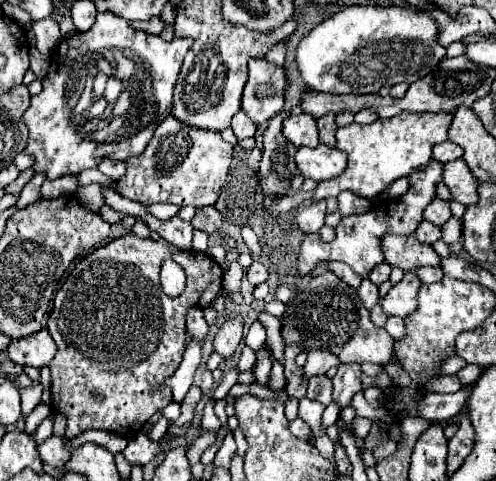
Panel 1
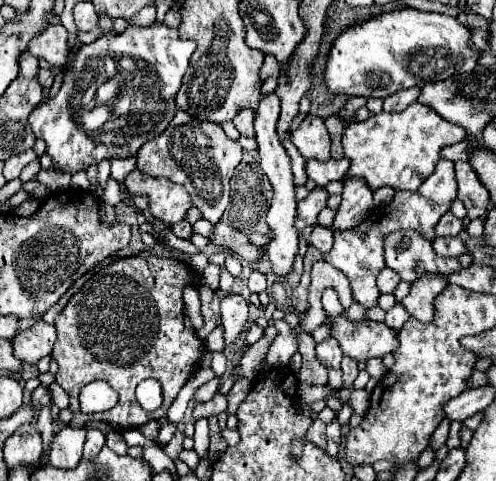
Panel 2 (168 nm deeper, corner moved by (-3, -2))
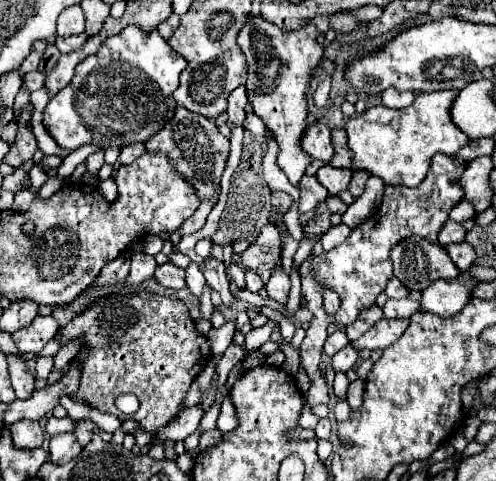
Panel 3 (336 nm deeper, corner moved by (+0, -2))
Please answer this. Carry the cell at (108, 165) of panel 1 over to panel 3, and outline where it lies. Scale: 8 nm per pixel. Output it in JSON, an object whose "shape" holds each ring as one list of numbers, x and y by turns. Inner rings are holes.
{"shape":[[132,144,132,146,124,146,120,156,118,156,118,162,120,164,132,164,136,158,140,158,142,154,146,152,144,144]]}

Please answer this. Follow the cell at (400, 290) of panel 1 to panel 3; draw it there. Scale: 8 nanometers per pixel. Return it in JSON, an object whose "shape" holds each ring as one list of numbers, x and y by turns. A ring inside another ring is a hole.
{"shape":[[462,274,454,280,434,280,426,290,422,290,420,306,424,312,436,314,440,318,454,316,470,300,472,288,476,284,476,278]]}

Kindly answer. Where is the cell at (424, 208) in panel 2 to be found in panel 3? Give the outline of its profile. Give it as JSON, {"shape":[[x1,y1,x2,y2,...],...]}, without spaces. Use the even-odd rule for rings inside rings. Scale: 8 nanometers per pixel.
{"shape":[[436,154,432,158,428,176,422,180,416,188,406,186,386,186,382,206,358,228,350,232,350,236,330,252,324,252,320,256,310,256,300,264,300,278,302,278,302,308,310,310,312,322,306,330,306,338,300,344,300,366,310,378,310,388,304,392,304,400,308,406,328,404,330,402,330,388,326,384,326,376,320,372,320,356,322,346,326,340,326,328,330,322,342,320,342,326,352,324,362,310,370,308,378,294,384,292,388,278,392,276,392,262,388,258,390,248,408,238,408,236,424,236,430,242,438,242,438,232,442,224,448,218,448,212,454,204,458,204,464,196,458,180,464,170,464,160,458,160,454,156],[314,272,314,274,312,274],[328,286,338,292,342,306,334,316,328,316,322,308,322,294,320,288]]}

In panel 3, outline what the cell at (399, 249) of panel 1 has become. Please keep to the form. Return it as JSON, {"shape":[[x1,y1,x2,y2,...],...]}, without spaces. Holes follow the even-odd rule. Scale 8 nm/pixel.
{"shape":[[420,236,400,240,390,252,394,276,408,290,424,290,438,278,456,278,460,270,452,264,444,246,432,244]]}

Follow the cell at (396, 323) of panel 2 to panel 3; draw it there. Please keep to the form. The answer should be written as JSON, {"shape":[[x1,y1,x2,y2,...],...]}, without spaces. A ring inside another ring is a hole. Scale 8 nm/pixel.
{"shape":[[402,298,402,300,388,300,384,304,384,318,410,318,418,310,418,302]]}

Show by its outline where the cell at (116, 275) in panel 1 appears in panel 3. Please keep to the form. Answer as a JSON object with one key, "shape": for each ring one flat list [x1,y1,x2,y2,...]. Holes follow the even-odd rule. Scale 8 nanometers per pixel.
{"shape":[[152,292,108,294,98,298,56,334,60,346,68,346,68,340,78,338,82,338,80,350,92,344,92,356,84,360,80,392,76,392,72,400,114,414,120,420,132,418,144,424,146,432,152,434,174,418,192,380,206,366,206,354,208,360,212,358,210,342,196,332,186,304,178,298],[120,394,138,396,140,408,136,414,122,414,114,406]]}

